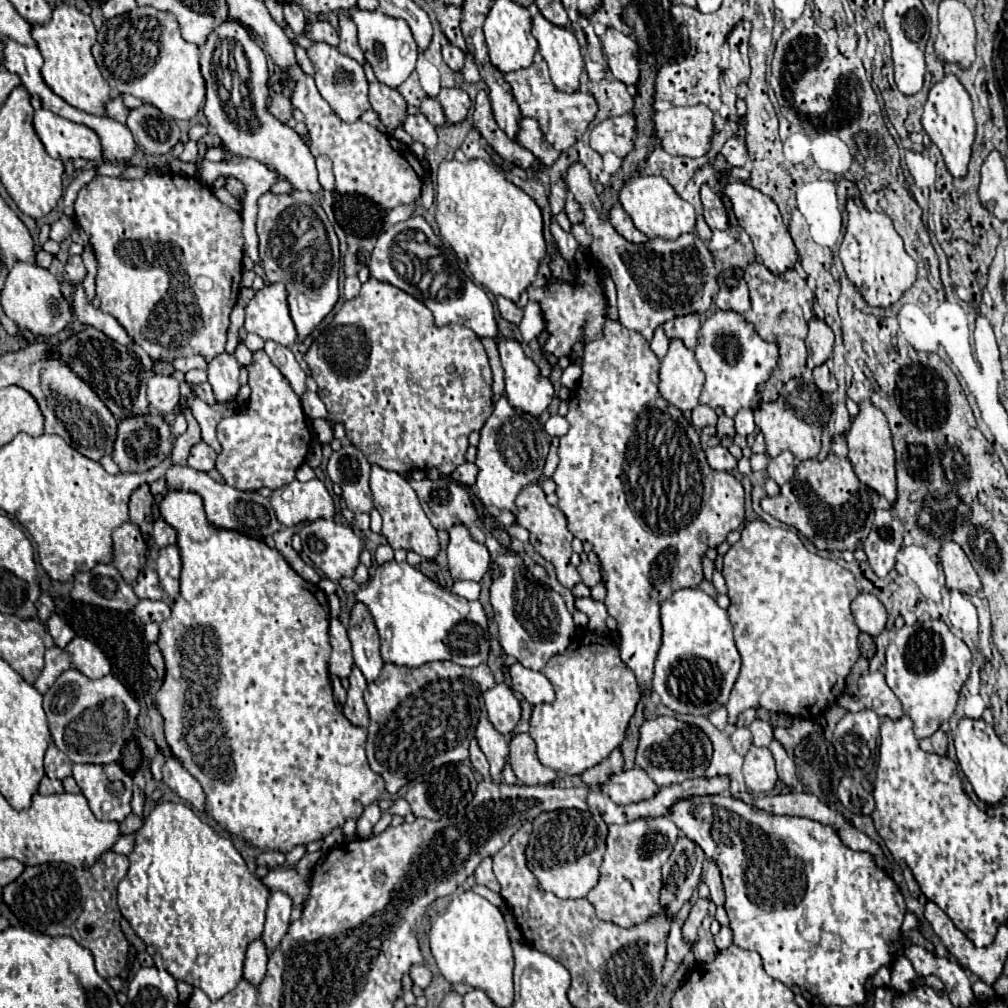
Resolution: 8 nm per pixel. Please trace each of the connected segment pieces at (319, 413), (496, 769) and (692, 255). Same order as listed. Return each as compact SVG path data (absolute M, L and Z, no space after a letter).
M308 386L308 392L302 396L302 400L304 400L304 406L302 408L304 408L304 412L310 418L324 418L324 420L328 420L326 406L324 406L324 402L320 400L320 396L318 396L318 392L314 388Z
M480 716L478 728L476 728L476 740L478 746L488 762L490 762L490 774L494 782L502 782L502 766L508 756L508 740L488 722L486 716Z
M572 164L566 174L566 186L582 206L584 226L592 234L592 254L594 258L610 272L616 294L618 294L618 312L620 324L640 332L648 342L654 336L654 330L672 318L684 314L704 314L710 310L710 304L718 288L718 272L712 252L706 242L696 234L688 232L676 240L650 238L644 244L634 244L622 238L614 226L608 222L602 202L590 182L590 176L582 164Z

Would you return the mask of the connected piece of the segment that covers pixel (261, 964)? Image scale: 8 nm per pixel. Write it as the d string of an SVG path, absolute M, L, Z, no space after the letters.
M256 938L248 950L246 950L246 960L244 960L244 978L250 984L260 984L264 974L266 974L266 962L268 962L268 950L264 946L262 938Z

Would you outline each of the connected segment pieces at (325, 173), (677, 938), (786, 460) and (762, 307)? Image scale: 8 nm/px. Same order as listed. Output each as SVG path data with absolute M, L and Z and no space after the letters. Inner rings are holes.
M316 156L316 168L318 168L318 180L326 194L332 194L334 190L334 174L332 174L332 162L324 156Z
M686 902L676 920L672 922L672 928L670 928L670 936L668 936L668 960L680 964L690 952L692 952L692 942L684 942L684 936L682 936L682 926L684 926L684 918L688 918L688 912L690 912L690 902Z
M782 452L780 456L770 458L768 476L780 486L786 484L794 476L794 456L790 452Z
M750 262L744 268L744 280L750 288L750 300L752 300L752 310L744 314L746 322L754 324L754 330L760 334L760 338L776 342L780 350L780 360L776 370L772 372L772 378L764 382L764 386L760 386L758 390L760 402L772 402L778 398L784 382L800 378L806 368L804 338L808 332L810 316L814 316L814 290L794 268L782 274L772 274L762 262Z

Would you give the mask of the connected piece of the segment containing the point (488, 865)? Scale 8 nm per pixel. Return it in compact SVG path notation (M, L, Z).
M484 858L480 862L480 866L474 870L474 880L476 884L482 884L486 888L490 888L492 892L498 892L500 890L500 884L492 872L492 858Z

